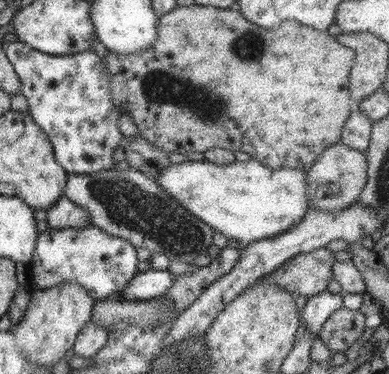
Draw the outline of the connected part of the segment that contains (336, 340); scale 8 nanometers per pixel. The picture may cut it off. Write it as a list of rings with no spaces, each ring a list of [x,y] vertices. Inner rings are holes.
[[[338,309],[323,324],[317,336],[331,352],[345,354],[345,350],[363,335],[366,316],[359,310]]]

